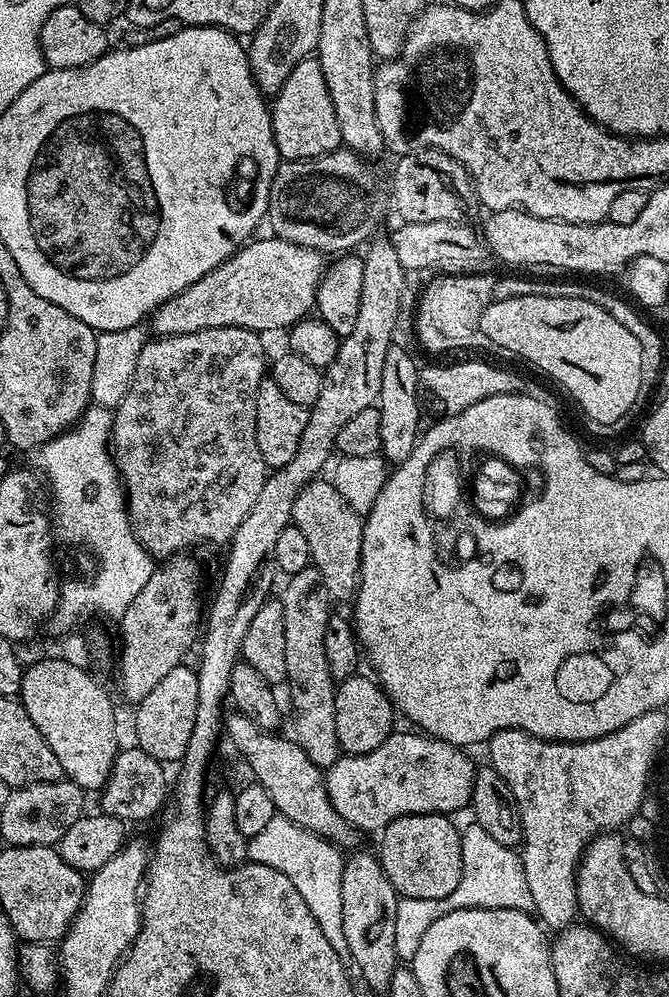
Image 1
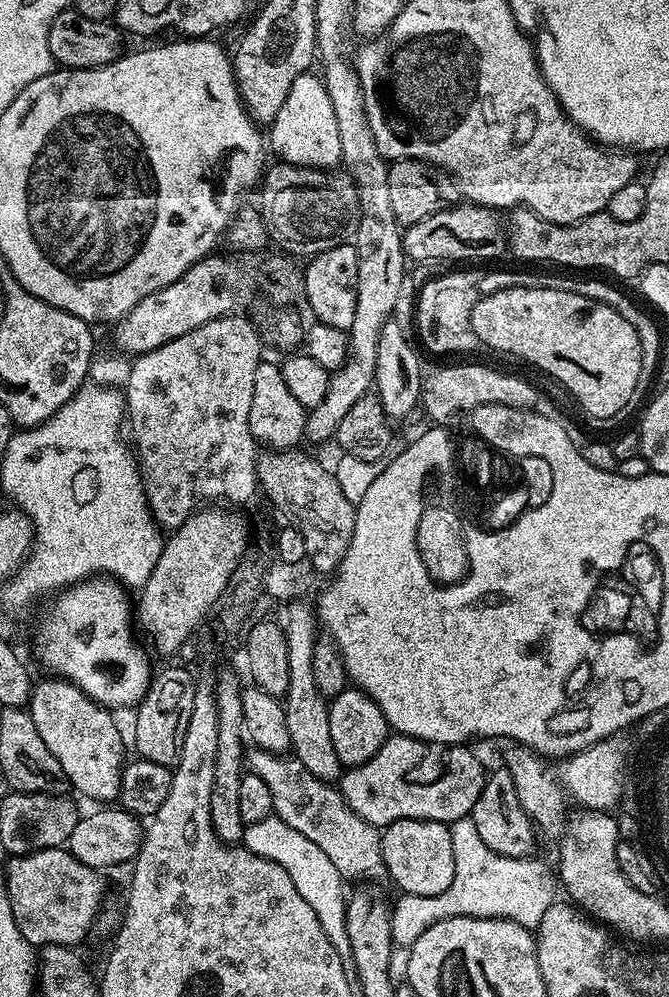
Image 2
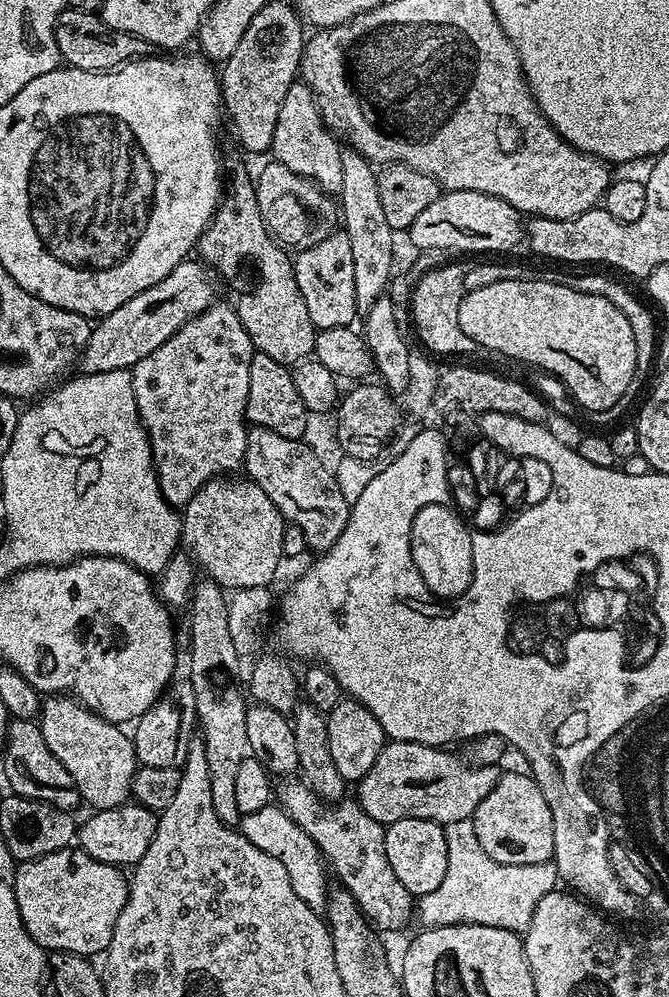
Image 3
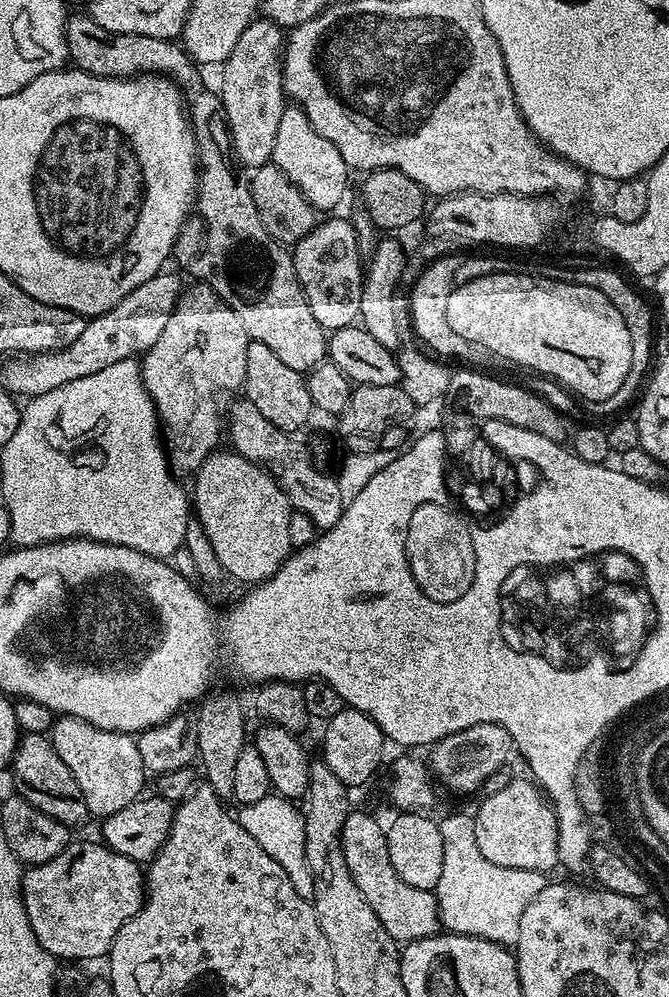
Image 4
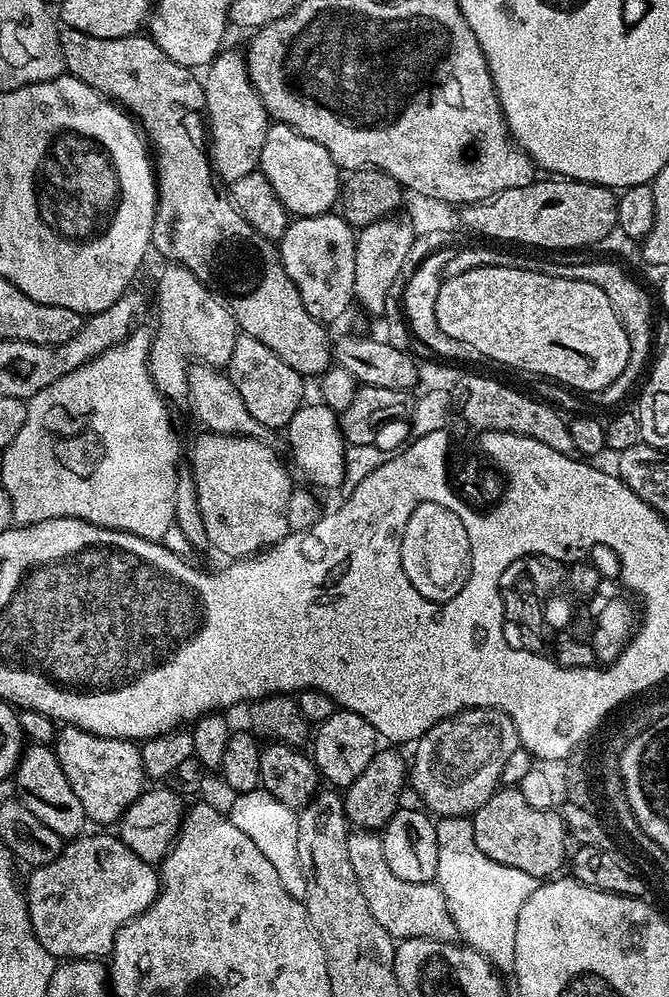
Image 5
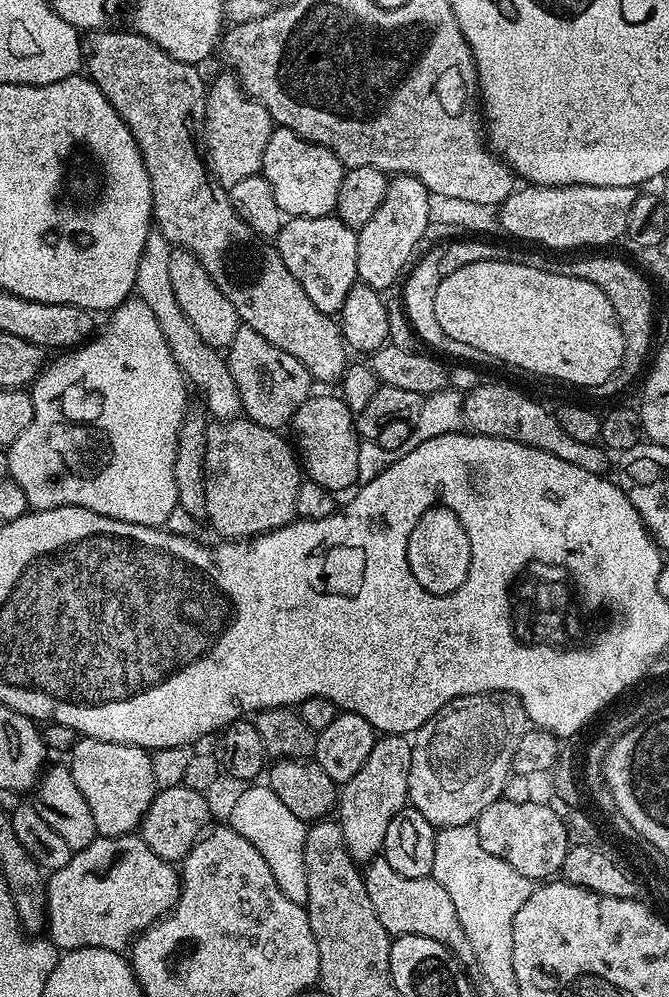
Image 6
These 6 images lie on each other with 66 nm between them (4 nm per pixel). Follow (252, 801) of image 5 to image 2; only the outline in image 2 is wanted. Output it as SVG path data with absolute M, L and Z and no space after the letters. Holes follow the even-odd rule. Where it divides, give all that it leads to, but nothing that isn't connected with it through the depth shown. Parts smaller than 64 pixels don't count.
M275 814L262 818L262 822L247 825L242 844L254 854L270 862L278 862L278 866L282 866L282 870L290 874L298 894L302 894L302 899L310 905L310 910L314 910L314 914L318 917L322 930L326 930L326 938L336 942L344 936L346 881L338 874L338 866L330 862L326 850L314 846L314 842L310 842L306 834L298 834L294 826L286 826L286 822L282 822L282 818Z

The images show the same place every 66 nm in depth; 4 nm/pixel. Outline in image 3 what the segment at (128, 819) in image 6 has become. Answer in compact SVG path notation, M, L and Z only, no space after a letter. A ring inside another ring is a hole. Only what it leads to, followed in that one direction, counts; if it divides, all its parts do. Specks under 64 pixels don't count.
M52 694L43 701L38 723L42 730L42 738L46 738L46 746L50 746L50 750L54 750L54 758L58 758L58 762L62 762L62 766L66 766L66 770L70 770L70 778L74 778L74 786L78 786L80 791L80 799L85 805L89 804L89 809L99 810L101 808L118 808L132 796L132 779L138 769L138 761L136 759L136 748L132 745L132 738L119 724L112 724L109 720L104 720L97 716L95 712L89 712L87 708L78 700L73 700L68 694Z

